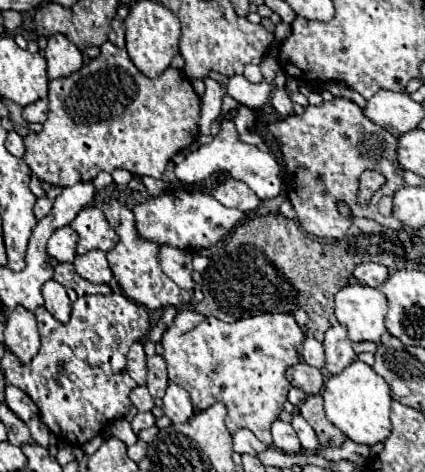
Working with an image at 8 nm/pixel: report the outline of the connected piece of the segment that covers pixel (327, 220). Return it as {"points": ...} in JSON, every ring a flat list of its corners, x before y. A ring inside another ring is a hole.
{"points":[[336,97,334,101,322,103,318,107,308,105,302,115,290,115,282,121,268,123,268,133,280,145,288,179,286,195,306,233,318,239,342,239,350,229,352,217,374,219,390,229,402,227,398,219,390,219,378,213,380,197,394,195,396,183,398,189,404,185,400,165,396,163,396,139,384,127,368,121,356,103],[364,169,380,171,386,177,386,185,372,195,366,207,360,207,356,203,356,191,358,177],[338,203,346,203,352,215,342,215,338,211]]}

